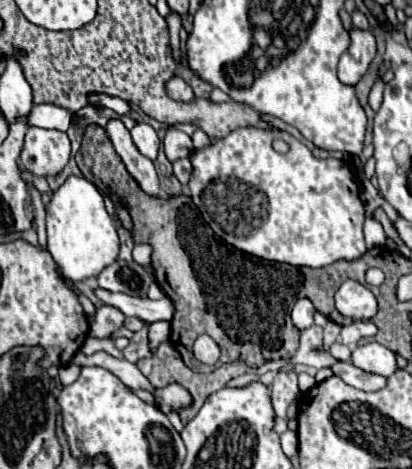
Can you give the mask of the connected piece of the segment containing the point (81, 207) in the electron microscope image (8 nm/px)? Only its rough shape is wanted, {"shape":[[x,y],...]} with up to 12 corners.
{"shape":[[70,176],[46,208],[62,276],[96,278],[118,258],[96,186]]}

